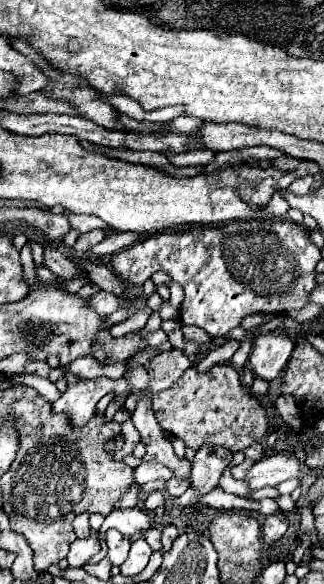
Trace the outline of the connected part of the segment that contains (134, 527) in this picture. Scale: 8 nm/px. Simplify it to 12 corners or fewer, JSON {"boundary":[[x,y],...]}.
{"boundary":[[139,508],[113,510],[99,532],[147,532],[151,520]]}

